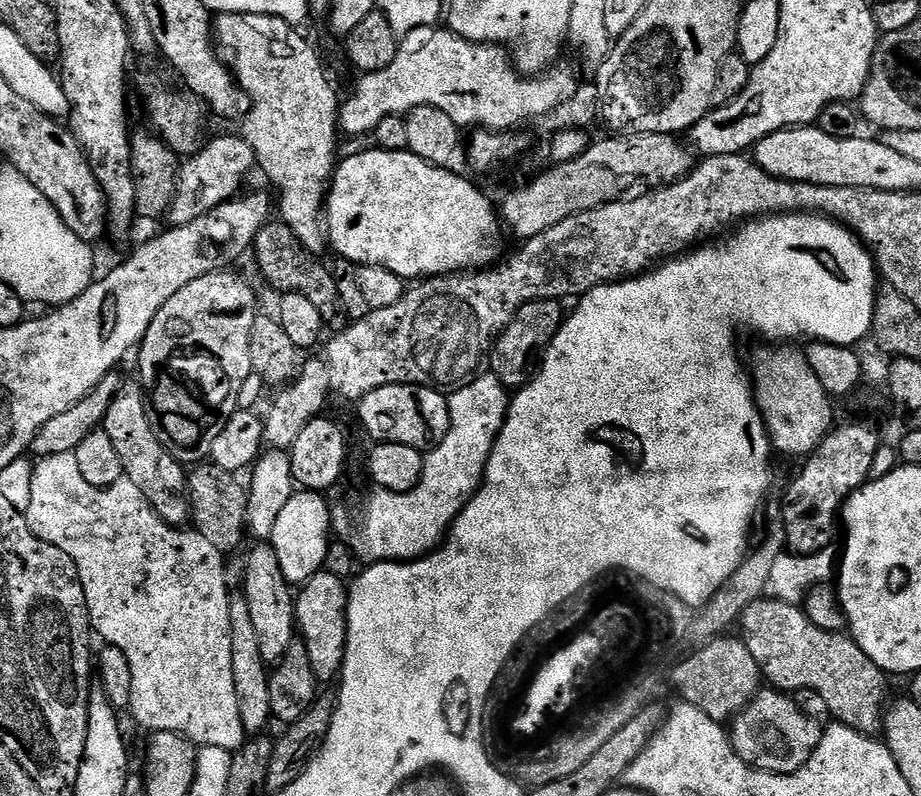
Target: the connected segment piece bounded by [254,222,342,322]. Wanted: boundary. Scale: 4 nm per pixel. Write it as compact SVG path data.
M269 222L261 228L254 241L256 252L256 268L264 275L264 280L272 288L277 288L277 293L293 292L302 294L318 306L318 314L324 316L325 321L341 319L342 309L338 298L338 286L333 269L324 264L315 264L313 253L307 252L298 242L294 230L282 222Z

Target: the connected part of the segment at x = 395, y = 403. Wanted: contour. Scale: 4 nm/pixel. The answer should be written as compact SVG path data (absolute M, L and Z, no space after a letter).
M391 384L378 390L370 390L359 402L360 424L373 436L373 441L382 444L401 444L421 450L431 450L446 438L452 423L448 409L448 396L439 388L427 388L421 384Z

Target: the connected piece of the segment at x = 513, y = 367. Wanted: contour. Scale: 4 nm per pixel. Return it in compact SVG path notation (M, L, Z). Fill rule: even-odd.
M558 300L526 302L518 310L518 314L514 314L514 318L505 326L503 332L496 337L496 343L492 345L490 370L503 382L505 388L519 390L532 379L544 353L552 345L552 339L556 337L566 319L564 306Z

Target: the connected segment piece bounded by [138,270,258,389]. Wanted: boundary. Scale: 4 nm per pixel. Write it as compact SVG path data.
M217 270L206 274L202 278L194 278L190 286L182 286L158 314L154 314L154 322L150 322L150 330L146 330L143 340L138 345L140 352L140 377L139 383L145 389L154 382L156 378L156 364L164 357L168 356L177 345L183 344L208 344L212 352L216 352L224 360L225 367L228 368L229 376L237 383L246 382L246 378L253 374L252 363L250 362L250 334L256 321L258 309L256 309L256 292L240 276L235 276L232 270Z

